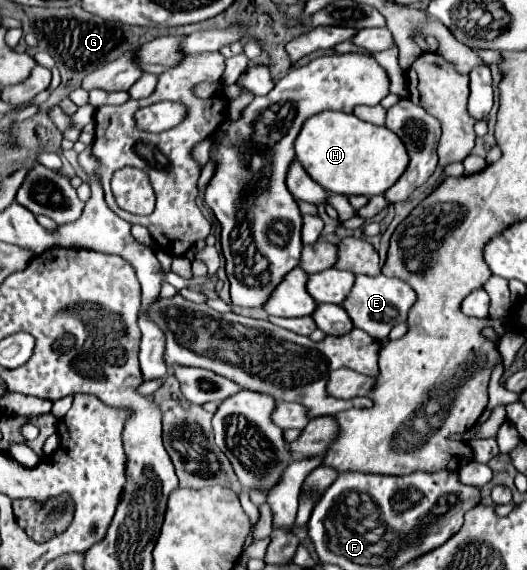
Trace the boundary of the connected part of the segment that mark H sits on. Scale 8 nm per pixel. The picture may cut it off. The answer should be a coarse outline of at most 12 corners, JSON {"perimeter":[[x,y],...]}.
{"perimeter":[[318,113],[296,159],[326,191],[384,195],[410,161],[388,127]]}

